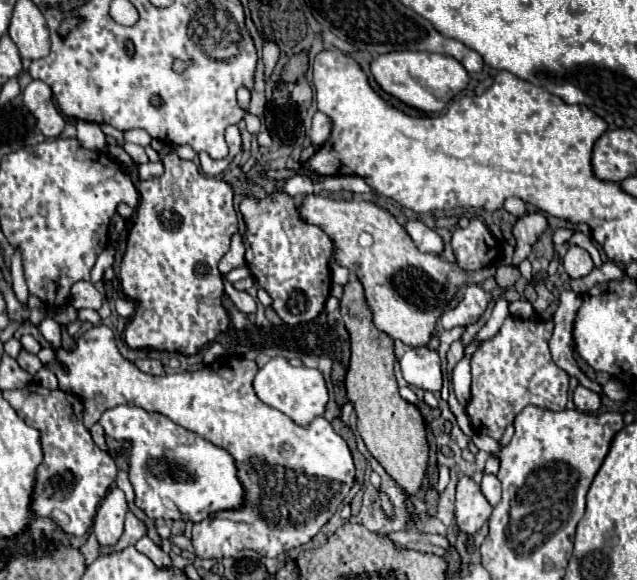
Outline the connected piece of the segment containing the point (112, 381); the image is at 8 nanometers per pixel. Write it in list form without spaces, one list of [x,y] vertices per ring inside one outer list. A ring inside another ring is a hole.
[[[98,324],[84,332],[74,348],[58,348],[54,360],[46,364],[58,378],[58,388],[70,392],[74,396],[82,396],[84,400],[84,426],[92,428],[102,412],[114,408],[118,404],[134,404],[148,412],[158,412],[170,418],[172,422],[200,434],[204,440],[212,442],[228,450],[236,462],[236,472],[240,484],[244,486],[244,502],[236,510],[220,510],[210,514],[206,520],[196,522],[192,528],[192,546],[198,558],[228,558],[236,556],[240,550],[254,550],[266,558],[278,558],[292,548],[308,544],[320,528],[336,514],[338,506],[342,504],[346,492],[350,492],[354,484],[354,462],[348,444],[332,430],[332,424],[326,418],[316,418],[308,428],[294,424],[288,416],[278,412],[272,406],[266,406],[252,388],[252,380],[258,372],[254,360],[240,358],[240,356],[224,356],[216,362],[194,370],[194,372],[176,372],[176,374],[162,374],[162,376],[148,376],[144,374],[134,362],[126,360],[116,342],[114,332]]]

